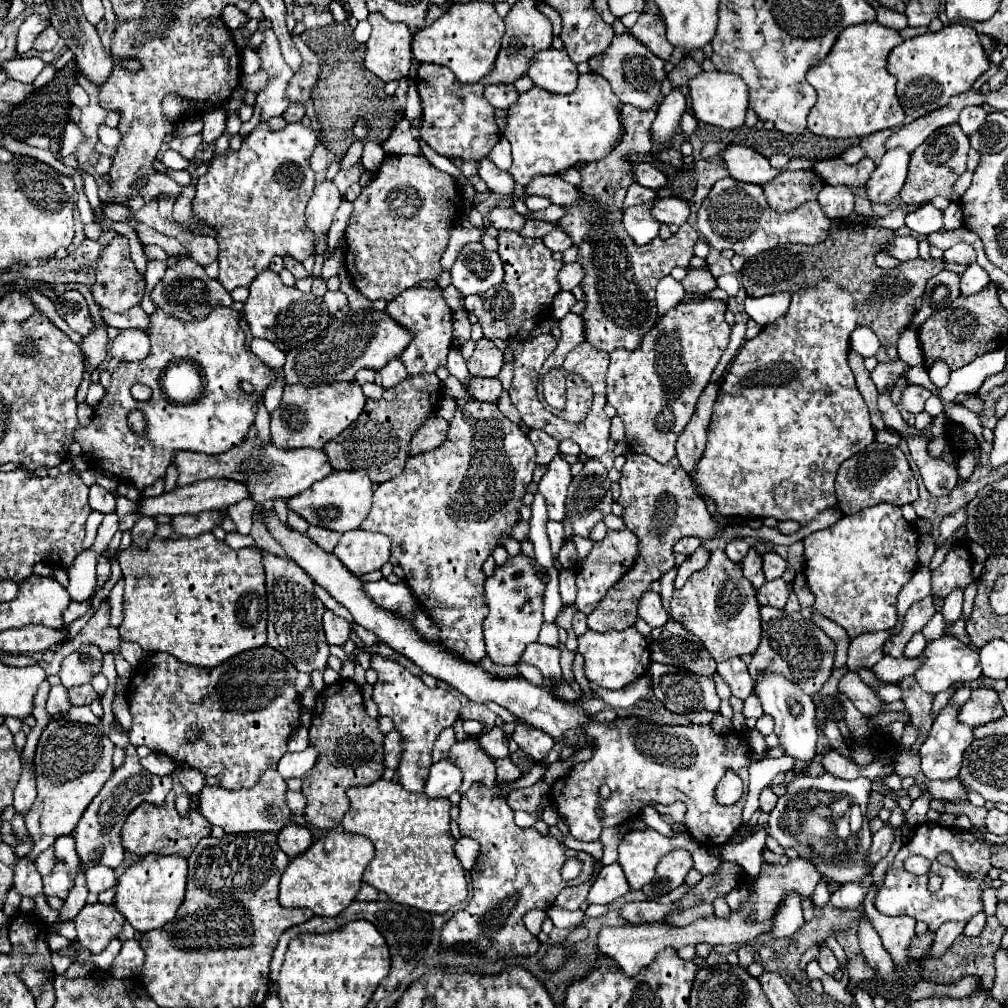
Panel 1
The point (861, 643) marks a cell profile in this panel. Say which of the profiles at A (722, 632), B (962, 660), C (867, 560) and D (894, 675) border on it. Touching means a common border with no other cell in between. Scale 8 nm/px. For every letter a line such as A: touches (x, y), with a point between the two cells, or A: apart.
A: apart
B: apart
C: touches (872, 632)
D: touches (878, 661)

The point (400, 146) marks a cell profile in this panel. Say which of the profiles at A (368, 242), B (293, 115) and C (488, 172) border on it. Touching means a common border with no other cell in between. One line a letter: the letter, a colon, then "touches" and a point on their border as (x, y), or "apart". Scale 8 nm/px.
A: touches (403, 154)
B: apart
C: apart

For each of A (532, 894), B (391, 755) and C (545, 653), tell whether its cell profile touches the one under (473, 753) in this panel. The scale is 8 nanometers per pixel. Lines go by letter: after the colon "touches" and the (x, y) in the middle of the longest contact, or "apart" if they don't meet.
A: touches (478, 785)
B: apart
C: apart

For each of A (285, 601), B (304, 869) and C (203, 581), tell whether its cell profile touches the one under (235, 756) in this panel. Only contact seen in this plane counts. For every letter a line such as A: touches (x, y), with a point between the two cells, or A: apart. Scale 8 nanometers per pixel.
A: touches (285, 655)
B: apart
C: touches (200, 665)

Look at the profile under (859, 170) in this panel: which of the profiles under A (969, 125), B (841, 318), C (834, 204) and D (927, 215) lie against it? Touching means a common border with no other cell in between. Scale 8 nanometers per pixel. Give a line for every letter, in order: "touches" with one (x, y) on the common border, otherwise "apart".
A: apart
B: apart
C: touches (840, 184)
D: apart

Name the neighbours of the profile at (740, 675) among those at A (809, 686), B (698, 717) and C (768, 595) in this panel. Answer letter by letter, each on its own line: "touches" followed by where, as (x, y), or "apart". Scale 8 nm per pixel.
A: touches (749, 672)
B: apart
C: apart

